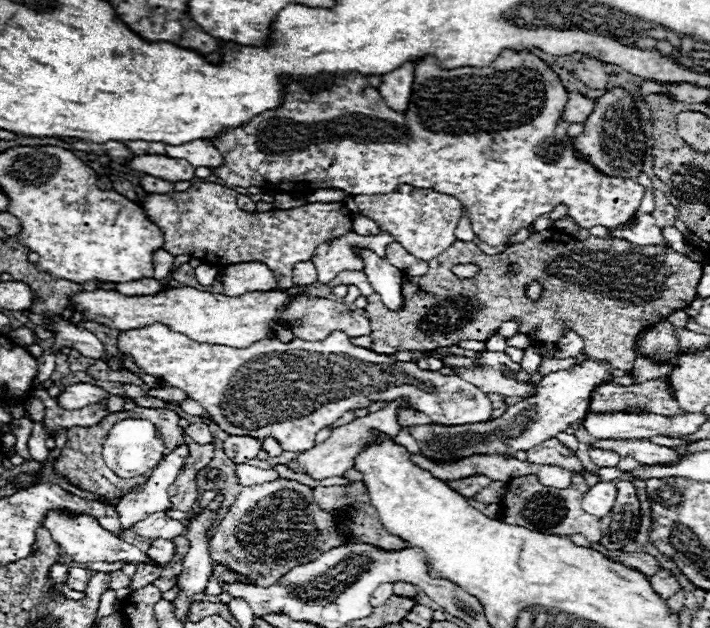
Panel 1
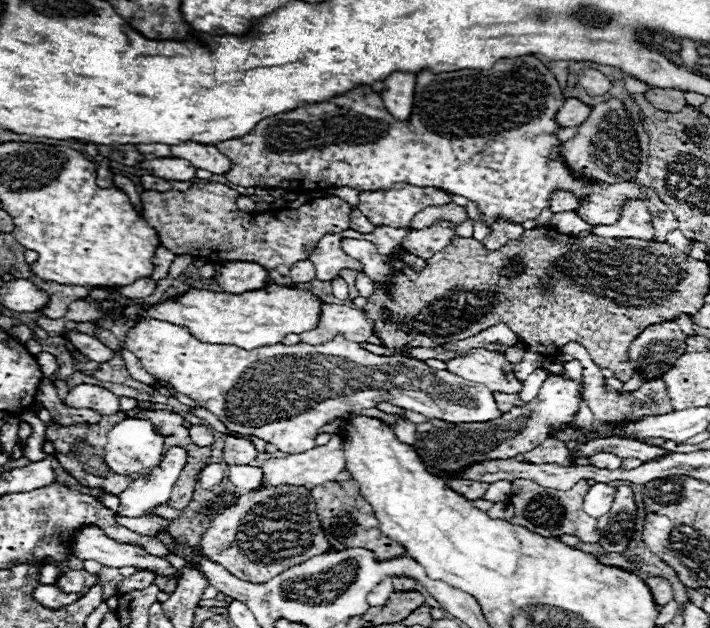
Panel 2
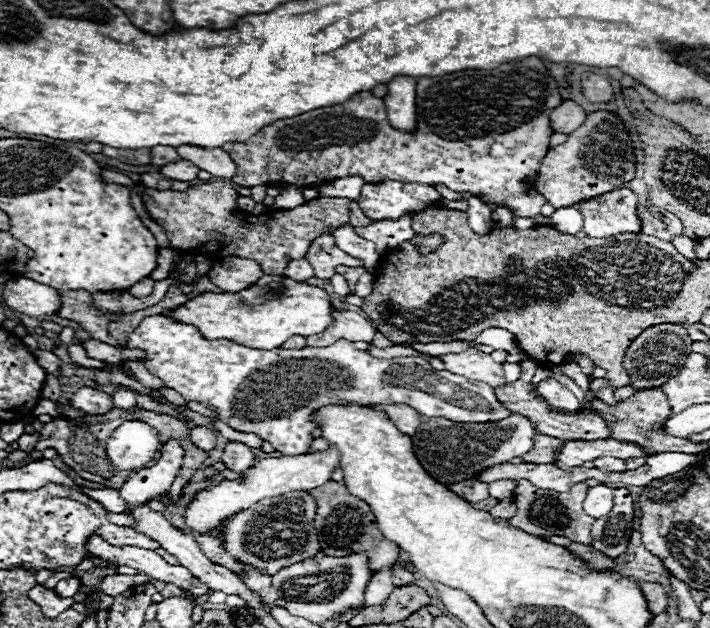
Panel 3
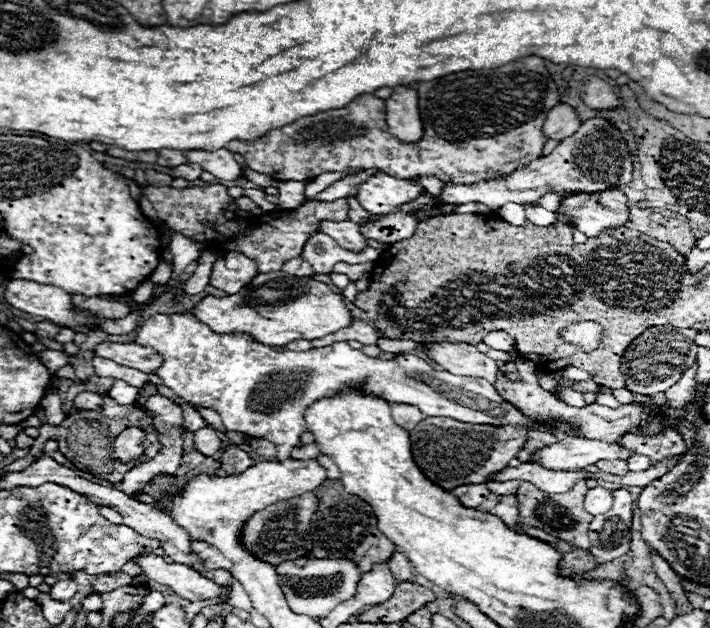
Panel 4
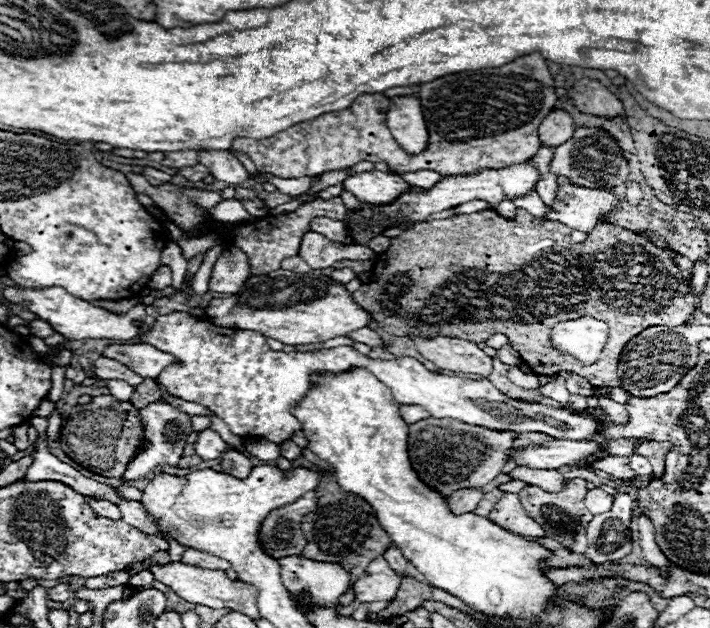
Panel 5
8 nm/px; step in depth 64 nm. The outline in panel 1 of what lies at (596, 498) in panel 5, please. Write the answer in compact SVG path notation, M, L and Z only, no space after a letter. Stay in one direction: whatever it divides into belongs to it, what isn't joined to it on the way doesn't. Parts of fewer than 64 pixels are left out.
M598 482L586 492L582 508L592 516L602 518L612 510L614 500L616 500L616 486L612 482Z

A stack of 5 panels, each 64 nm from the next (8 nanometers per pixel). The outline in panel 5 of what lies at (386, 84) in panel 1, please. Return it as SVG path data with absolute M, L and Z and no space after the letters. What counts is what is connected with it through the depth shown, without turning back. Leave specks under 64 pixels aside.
M416 96L394 98L394 104L390 104L386 114L386 124L406 154L416 156L428 148L428 128Z

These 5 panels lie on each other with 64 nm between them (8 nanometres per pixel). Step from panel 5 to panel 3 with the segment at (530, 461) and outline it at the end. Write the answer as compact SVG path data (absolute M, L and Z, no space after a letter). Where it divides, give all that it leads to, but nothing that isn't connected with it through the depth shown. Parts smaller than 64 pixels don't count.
M614 438L608 440L568 440L562 444L562 448L556 454L556 466L562 470L574 468L574 466L582 466L584 462L592 462L596 458L602 456L612 456L612 458L640 458L640 456L648 456L640 446L636 444L628 444L628 442L620 442Z

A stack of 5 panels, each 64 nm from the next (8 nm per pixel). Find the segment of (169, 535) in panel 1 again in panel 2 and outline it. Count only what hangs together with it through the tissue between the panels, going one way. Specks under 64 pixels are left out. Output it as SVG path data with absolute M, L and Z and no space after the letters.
M116 516L116 522L132 532L138 532L138 534L146 534L146 536L152 536L156 534L158 528L166 528L168 526L168 520L166 518L160 518L160 516L154 516L154 518L146 518L146 516L140 516L140 518L124 518L124 516Z

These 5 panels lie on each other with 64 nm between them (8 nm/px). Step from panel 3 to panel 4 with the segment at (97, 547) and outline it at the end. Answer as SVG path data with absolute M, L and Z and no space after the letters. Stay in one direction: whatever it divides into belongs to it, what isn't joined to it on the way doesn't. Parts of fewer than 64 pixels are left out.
M144 554L134 558L142 566L142 572L160 584L170 586L178 596L190 600L190 602L200 602L206 598L222 598L226 602L230 598L230 590L218 586L210 578L202 576L190 566L184 564L168 564L160 556L154 554Z

